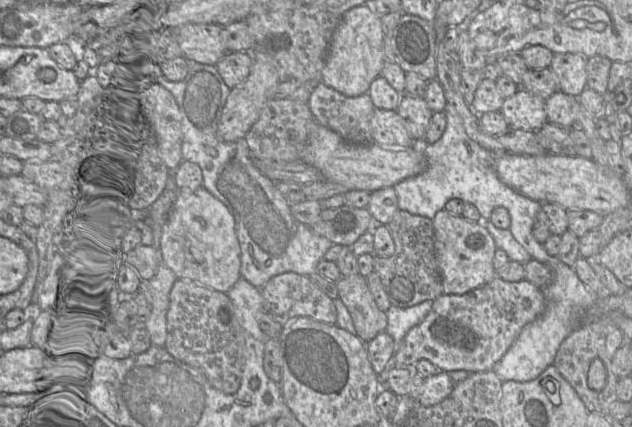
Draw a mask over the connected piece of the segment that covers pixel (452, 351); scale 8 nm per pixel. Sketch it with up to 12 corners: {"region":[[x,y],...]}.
{"region":[[528,280],[442,294],[394,354],[492,370],[545,309]]}

